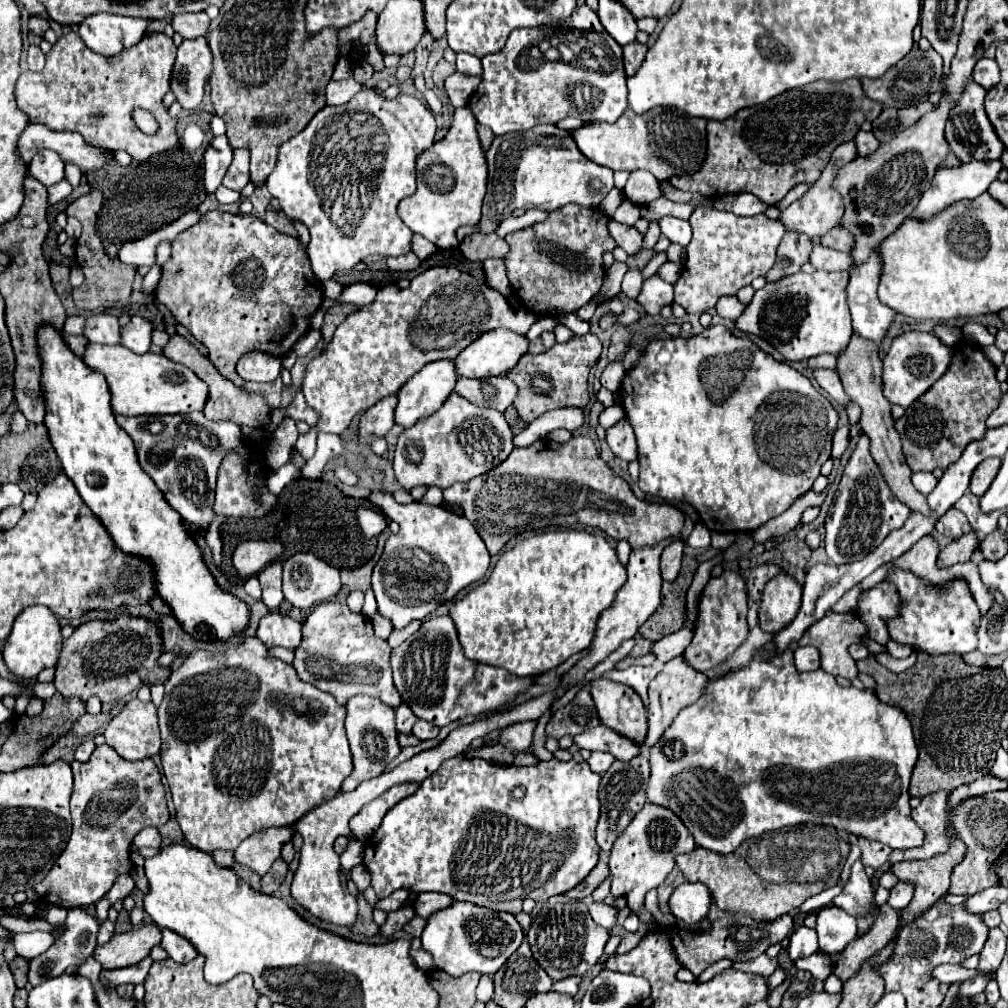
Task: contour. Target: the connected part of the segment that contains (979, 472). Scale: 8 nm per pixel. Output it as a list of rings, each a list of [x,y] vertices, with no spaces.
[[[989,458],[989,460],[983,460],[977,470],[973,472],[971,476],[971,486],[969,490],[975,494],[975,496],[983,496],[983,492],[987,492],[987,488],[991,486],[993,478],[997,476],[997,470],[1001,466],[1001,460],[999,458]]]

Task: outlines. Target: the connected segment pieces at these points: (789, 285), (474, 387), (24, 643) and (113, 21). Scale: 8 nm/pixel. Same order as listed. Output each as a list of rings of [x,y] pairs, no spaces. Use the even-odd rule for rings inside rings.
[[[799,272],[797,276],[789,276],[785,280],[779,280],[777,284],[765,284],[761,290],[755,292],[753,302],[747,306],[743,316],[737,320],[737,328],[743,332],[761,336],[773,348],[777,348],[781,356],[789,362],[809,360],[825,352],[837,356],[847,348],[849,338],[853,334],[851,324],[849,324],[849,308],[845,304],[847,280],[849,280],[847,272],[813,272],[813,274]]]
[[[507,376],[485,378],[485,380],[459,378],[455,392],[467,398],[475,406],[495,408],[499,412],[505,412],[507,406],[511,406],[517,396],[517,386]]]
[[[33,606],[17,616],[1,654],[3,654],[5,666],[9,668],[11,674],[15,674],[23,680],[29,680],[29,678],[35,678],[41,670],[53,668],[57,664],[61,644],[63,644],[63,636],[61,636],[59,620],[53,616],[53,612],[49,612],[49,608]]]
[[[93,14],[79,26],[79,36],[97,54],[115,56],[147,36],[149,20],[117,14]]]

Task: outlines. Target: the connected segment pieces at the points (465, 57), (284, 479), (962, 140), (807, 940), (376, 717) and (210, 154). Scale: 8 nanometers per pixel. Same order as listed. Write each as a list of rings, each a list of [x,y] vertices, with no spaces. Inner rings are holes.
[[[459,52],[457,54],[457,70],[463,72],[463,74],[473,74],[473,76],[481,74],[481,60],[475,58],[475,56]]]
[[[287,462],[285,466],[281,466],[279,470],[273,470],[267,478],[267,488],[273,492],[273,494],[279,494],[291,480],[299,478],[301,476],[301,470],[293,464],[293,462]]]
[[[969,80],[965,84],[959,100],[951,108],[953,112],[949,112],[947,126],[945,126],[945,138],[947,138],[947,142],[951,146],[951,150],[961,158],[961,162],[999,160],[1001,154],[1003,154],[1003,144],[1001,144],[1001,140],[997,140],[997,134],[993,132],[993,126],[989,124],[989,118],[987,118],[985,108],[983,108],[985,94],[987,94],[985,88],[981,88],[973,80]]]
[[[797,928],[793,934],[791,934],[791,942],[789,942],[789,956],[791,960],[799,960],[799,958],[807,958],[811,954],[815,954],[819,950],[819,944],[817,944],[817,934],[815,930],[811,928]]]
[[[355,696],[347,704],[347,720],[345,720],[347,740],[353,754],[353,772],[341,784],[341,792],[355,790],[363,780],[375,778],[385,772],[385,766],[399,754],[397,744],[397,728],[395,728],[395,712],[387,704],[371,696]]]
[[[227,136],[213,138],[211,146],[205,152],[205,162],[203,162],[203,186],[207,194],[213,194],[217,190],[231,160],[233,160],[233,150],[229,148]]]

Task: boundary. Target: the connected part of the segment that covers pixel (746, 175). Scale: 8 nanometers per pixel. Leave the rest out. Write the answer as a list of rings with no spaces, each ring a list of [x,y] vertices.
[[[857,78],[845,82],[821,80],[789,90],[765,104],[745,108],[729,120],[711,120],[707,124],[707,158],[701,170],[673,176],[669,182],[679,190],[709,198],[751,192],[765,204],[775,204],[793,186],[813,184],[827,166],[833,150],[853,140],[861,124],[865,120],[873,122],[881,110],[883,106],[865,94]]]

